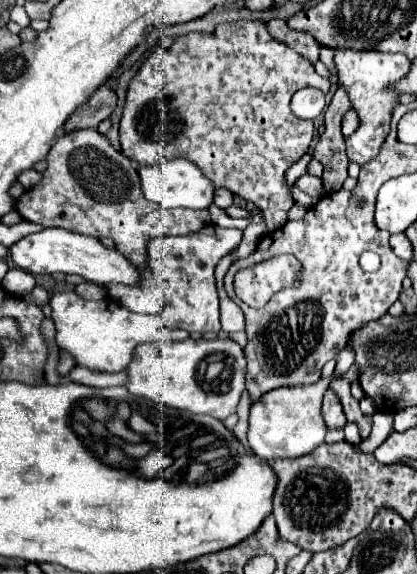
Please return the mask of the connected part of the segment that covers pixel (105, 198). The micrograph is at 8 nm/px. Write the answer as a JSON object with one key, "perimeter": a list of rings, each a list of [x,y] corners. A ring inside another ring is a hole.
{"perimeter":[[[76,130],[66,136],[54,140],[48,156],[46,170],[42,180],[26,190],[20,200],[16,200],[16,212],[28,220],[42,226],[66,228],[70,232],[88,234],[94,238],[112,238],[116,242],[116,250],[122,252],[130,262],[142,266],[142,286],[128,288],[122,284],[110,284],[110,298],[138,314],[158,314],[162,310],[164,296],[156,292],[154,276],[146,266],[148,252],[146,246],[156,236],[184,236],[192,234],[198,228],[192,224],[200,224],[204,228],[210,224],[208,210],[184,210],[184,208],[158,208],[158,204],[150,204],[142,196],[140,176],[122,152],[116,152],[110,142],[96,130]]]}

